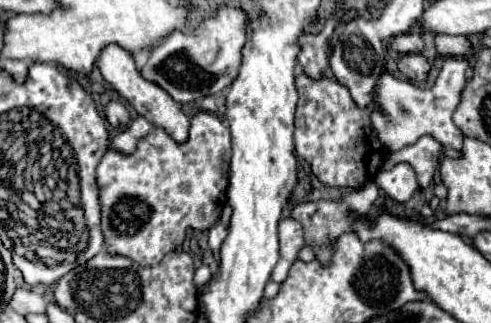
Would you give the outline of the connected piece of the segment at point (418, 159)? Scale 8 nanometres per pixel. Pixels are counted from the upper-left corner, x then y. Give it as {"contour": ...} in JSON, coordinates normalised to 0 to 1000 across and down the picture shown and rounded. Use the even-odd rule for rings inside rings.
{"contour":[[[857,421],[845,446],[813,464],[813,471],[796,471],[784,502],[780,520],[796,520],[800,495],[804,502],[829,502],[841,514],[841,526],[849,533],[849,557],[857,570],[857,582],[870,582],[874,563],[886,545],[886,526],[898,502],[898,477],[902,477],[902,446],[890,440],[882,421]]]}

